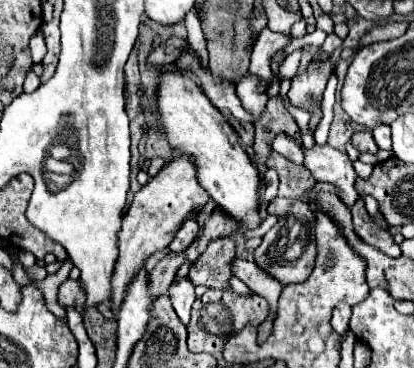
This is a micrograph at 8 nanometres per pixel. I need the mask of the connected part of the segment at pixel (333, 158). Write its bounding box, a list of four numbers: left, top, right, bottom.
[304,144,358,207]

